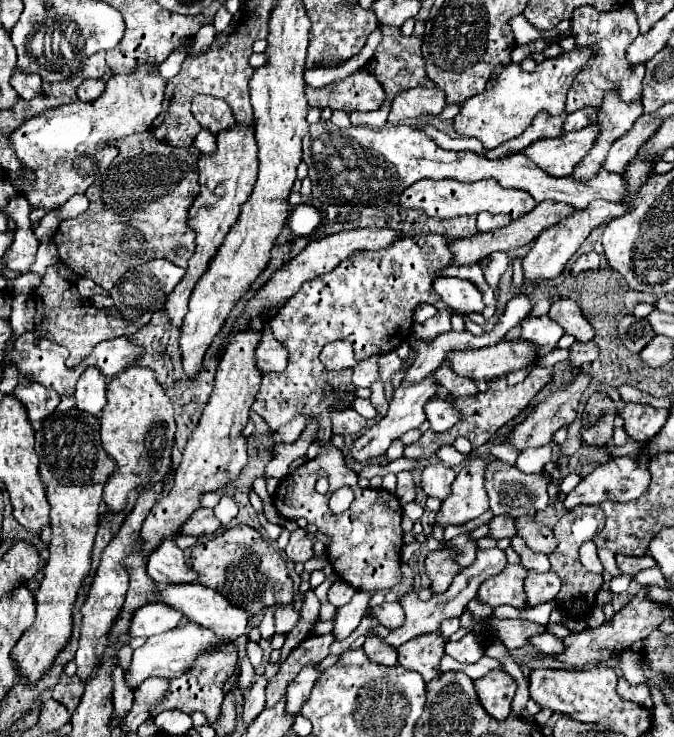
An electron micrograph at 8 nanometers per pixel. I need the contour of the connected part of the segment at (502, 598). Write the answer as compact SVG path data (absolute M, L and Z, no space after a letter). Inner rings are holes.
M508 564L502 574L488 578L482 582L478 590L478 598L492 608L510 604L518 610L526 608L526 592L524 592L524 580L528 570L522 564Z

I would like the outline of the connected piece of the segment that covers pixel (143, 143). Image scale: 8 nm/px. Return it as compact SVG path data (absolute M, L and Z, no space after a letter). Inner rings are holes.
M150 132L118 138L118 142L112 144L120 148L120 156L110 164L110 170L98 178L98 182L88 186L88 210L76 218L62 220L54 234L60 262L64 262L78 276L94 280L104 290L112 290L126 270L134 270L154 258L166 258L176 266L186 268L186 262L196 246L194 234L186 222L188 210L198 196L198 150L194 146L164 146L162 142L156 142Z

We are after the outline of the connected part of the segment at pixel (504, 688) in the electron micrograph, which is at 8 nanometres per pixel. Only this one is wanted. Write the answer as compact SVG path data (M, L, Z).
M490 670L488 674L484 674L474 682L474 688L480 704L492 718L496 720L508 718L512 698L516 694L516 682L512 676L500 670Z

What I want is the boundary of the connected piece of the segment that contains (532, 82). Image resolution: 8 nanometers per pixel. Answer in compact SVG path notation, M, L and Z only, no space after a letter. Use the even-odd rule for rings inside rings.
M590 46L574 48L568 54L560 54L558 58L548 58L536 66L534 72L524 72L518 64L506 66L494 82L488 82L482 94L464 100L462 112L454 118L456 134L478 138L486 150L496 148L502 142L508 142L520 136L532 122L532 118L546 110L550 116L560 116L564 112L566 92L574 80L574 76L582 70L582 66L592 58Z

